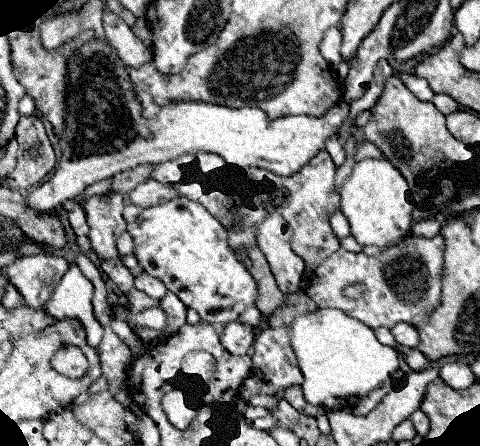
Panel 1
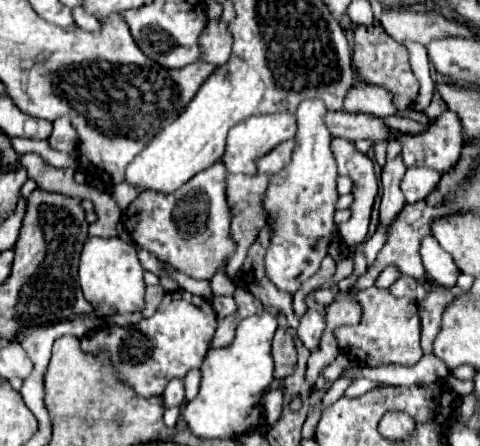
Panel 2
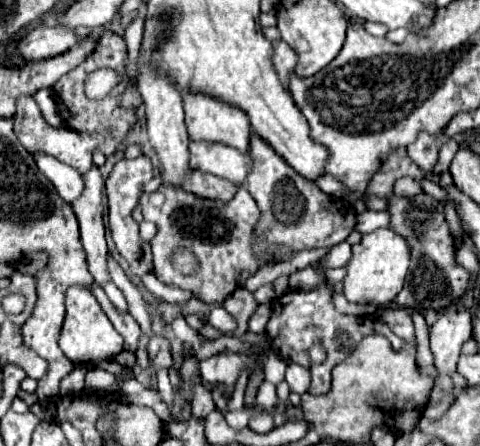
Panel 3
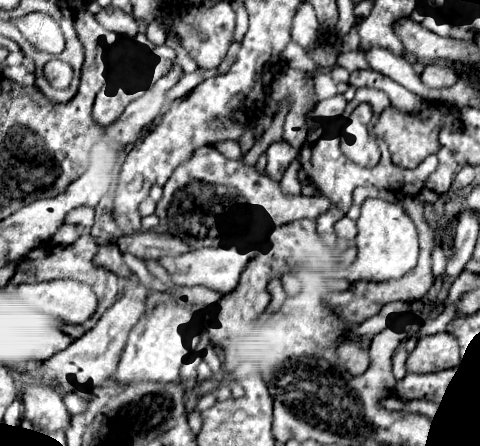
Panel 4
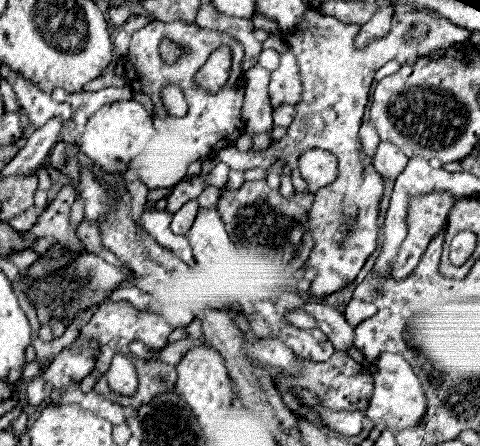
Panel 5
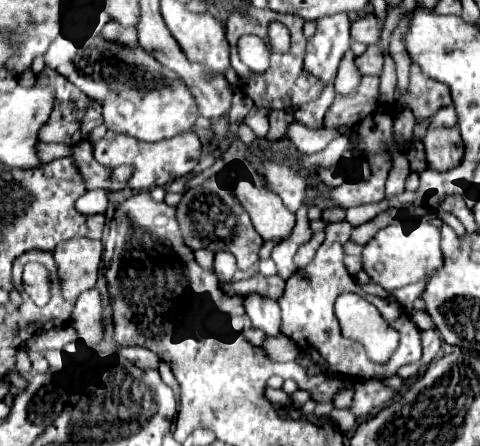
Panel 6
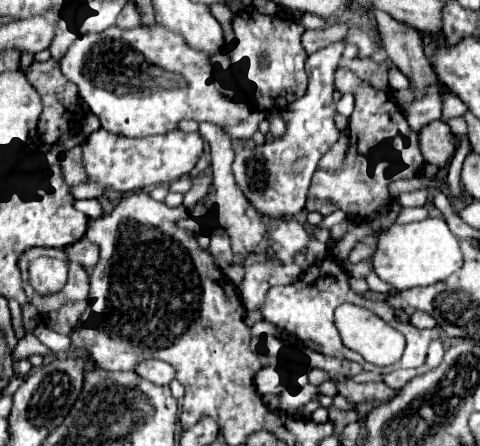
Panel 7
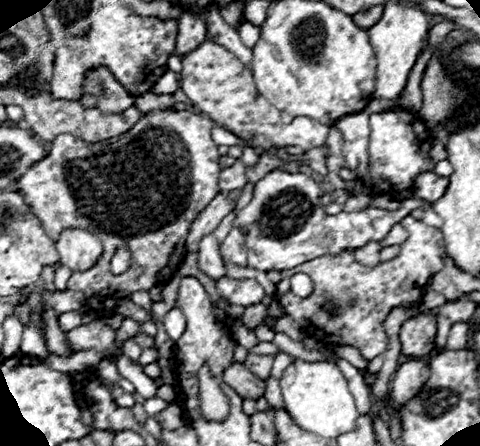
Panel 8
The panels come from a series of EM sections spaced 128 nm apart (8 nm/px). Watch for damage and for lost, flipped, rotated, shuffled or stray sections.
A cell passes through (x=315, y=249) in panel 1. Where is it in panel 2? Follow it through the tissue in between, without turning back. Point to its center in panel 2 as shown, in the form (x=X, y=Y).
(x=189, y=230)

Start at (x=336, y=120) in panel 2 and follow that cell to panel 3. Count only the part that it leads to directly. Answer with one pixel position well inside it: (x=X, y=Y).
(x=74, y=149)

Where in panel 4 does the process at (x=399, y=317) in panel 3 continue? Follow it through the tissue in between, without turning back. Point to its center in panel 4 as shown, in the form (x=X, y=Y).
(x=441, y=181)

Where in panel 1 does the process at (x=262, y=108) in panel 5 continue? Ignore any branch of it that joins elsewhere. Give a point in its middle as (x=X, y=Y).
(x=407, y=334)

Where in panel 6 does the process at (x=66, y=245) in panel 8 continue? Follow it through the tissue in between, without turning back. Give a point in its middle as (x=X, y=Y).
(x=142, y=357)

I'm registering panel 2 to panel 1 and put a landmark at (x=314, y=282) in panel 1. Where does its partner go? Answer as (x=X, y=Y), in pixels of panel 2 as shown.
(x=210, y=313)

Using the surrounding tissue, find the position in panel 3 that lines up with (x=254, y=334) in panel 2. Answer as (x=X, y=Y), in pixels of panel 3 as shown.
(x=225, y=334)

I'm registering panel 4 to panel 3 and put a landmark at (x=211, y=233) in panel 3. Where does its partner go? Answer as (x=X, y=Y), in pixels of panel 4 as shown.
(x=215, y=204)

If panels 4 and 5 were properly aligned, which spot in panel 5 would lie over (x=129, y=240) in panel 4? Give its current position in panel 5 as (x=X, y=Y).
(x=306, y=312)

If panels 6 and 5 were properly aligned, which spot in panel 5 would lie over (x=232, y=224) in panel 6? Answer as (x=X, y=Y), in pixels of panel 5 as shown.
(x=248, y=225)

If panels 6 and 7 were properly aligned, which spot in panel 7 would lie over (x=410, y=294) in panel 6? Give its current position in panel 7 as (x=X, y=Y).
(x=410, y=294)

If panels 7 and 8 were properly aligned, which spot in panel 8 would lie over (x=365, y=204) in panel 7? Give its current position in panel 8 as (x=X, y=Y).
(x=324, y=317)

